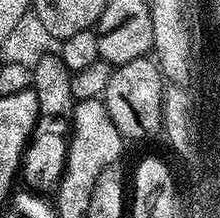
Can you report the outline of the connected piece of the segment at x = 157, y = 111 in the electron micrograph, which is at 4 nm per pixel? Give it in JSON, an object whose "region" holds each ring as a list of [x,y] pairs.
{"region":[[[148,56],[131,59],[131,63],[123,63],[114,68],[111,79],[107,82],[103,100],[107,107],[107,115],[111,115],[111,123],[115,123],[126,142],[145,141],[157,132],[162,132],[165,86],[166,82],[156,60]]]}

